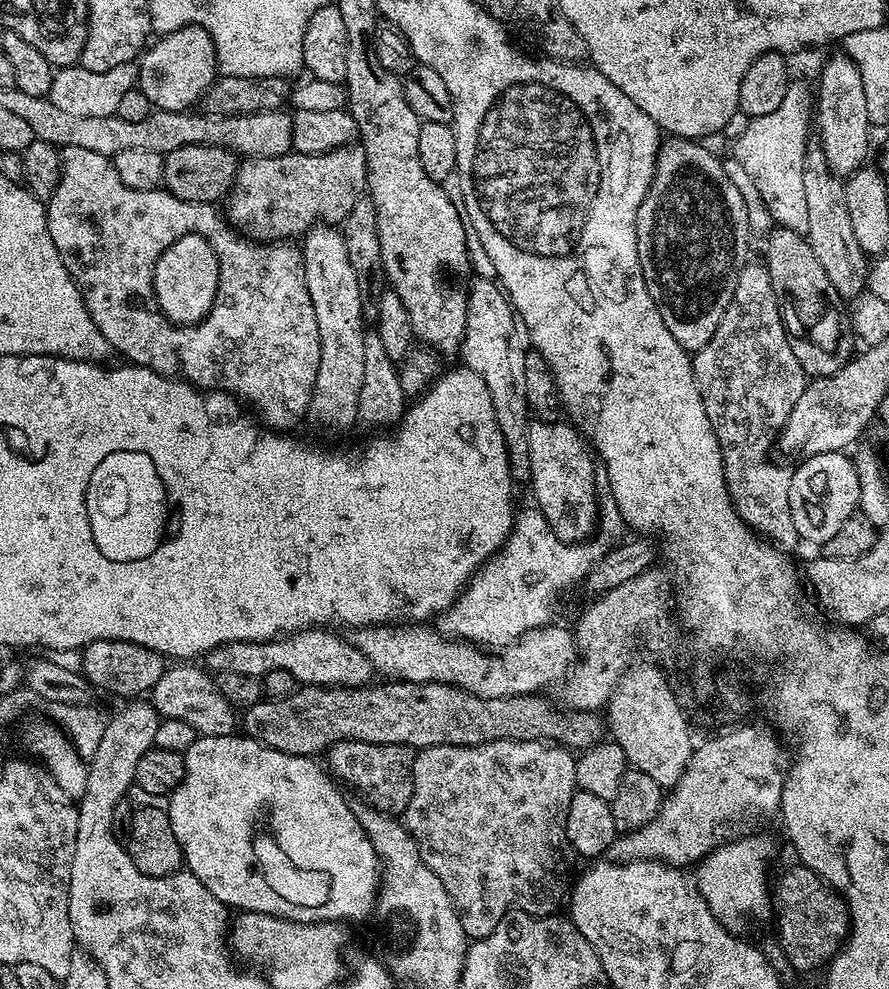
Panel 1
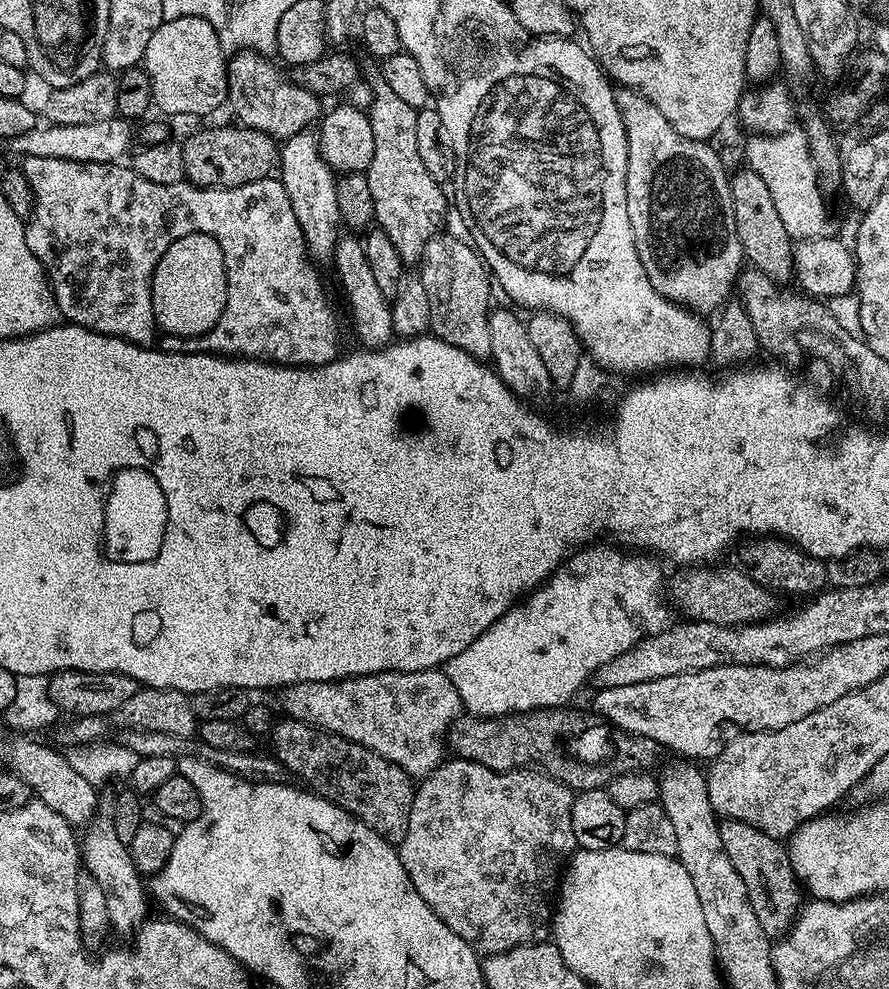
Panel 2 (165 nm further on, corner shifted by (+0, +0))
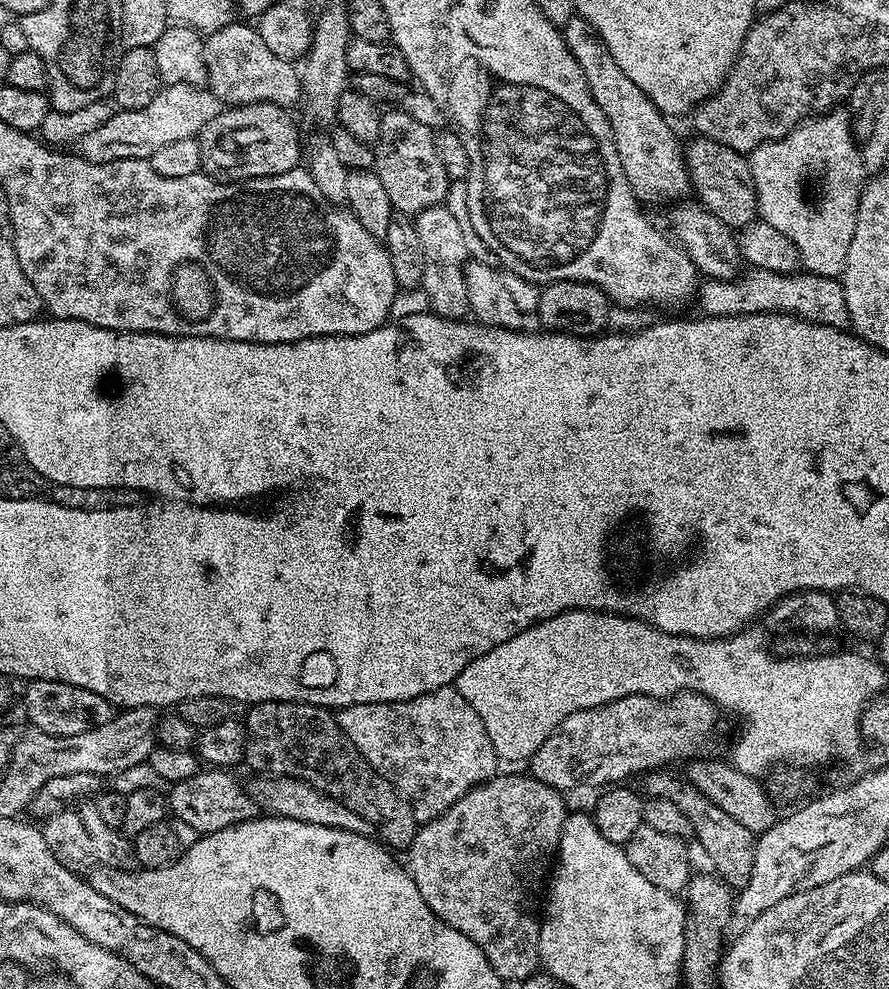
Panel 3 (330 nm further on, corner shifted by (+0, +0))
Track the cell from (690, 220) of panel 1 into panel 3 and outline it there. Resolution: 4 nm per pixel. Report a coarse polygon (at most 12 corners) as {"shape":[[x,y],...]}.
{"shape":[[586,18],[562,31],[637,200],[687,197],[686,152]]}

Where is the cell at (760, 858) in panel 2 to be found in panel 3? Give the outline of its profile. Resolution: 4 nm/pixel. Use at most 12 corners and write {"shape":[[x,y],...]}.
{"shape":[[672,770],[649,771],[643,791],[674,802],[729,888],[744,888],[757,833]]}

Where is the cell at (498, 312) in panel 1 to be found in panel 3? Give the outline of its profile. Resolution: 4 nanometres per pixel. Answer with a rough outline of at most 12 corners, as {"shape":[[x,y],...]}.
{"shape":[[451,207],[414,216],[428,307],[469,315],[470,236]]}

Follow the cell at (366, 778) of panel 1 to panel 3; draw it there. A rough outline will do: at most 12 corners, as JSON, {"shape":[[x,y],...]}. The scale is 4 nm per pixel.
{"shape":[[317,704],[247,709],[243,763],[310,782],[406,850],[412,805]]}

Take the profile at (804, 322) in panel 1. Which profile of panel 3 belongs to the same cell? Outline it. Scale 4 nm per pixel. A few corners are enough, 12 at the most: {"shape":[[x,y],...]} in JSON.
{"shape":[[697,135],[686,144],[695,199],[741,230],[758,216],[749,157]]}

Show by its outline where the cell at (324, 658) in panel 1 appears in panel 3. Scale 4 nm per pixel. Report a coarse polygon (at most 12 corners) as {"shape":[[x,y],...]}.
{"shape":[[455,686],[334,719],[358,754],[438,818],[497,775]]}

